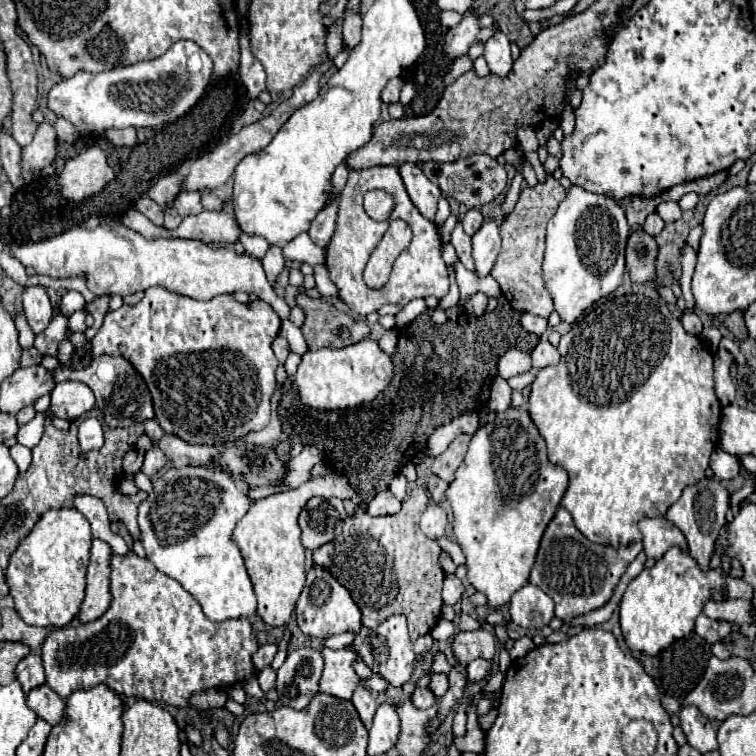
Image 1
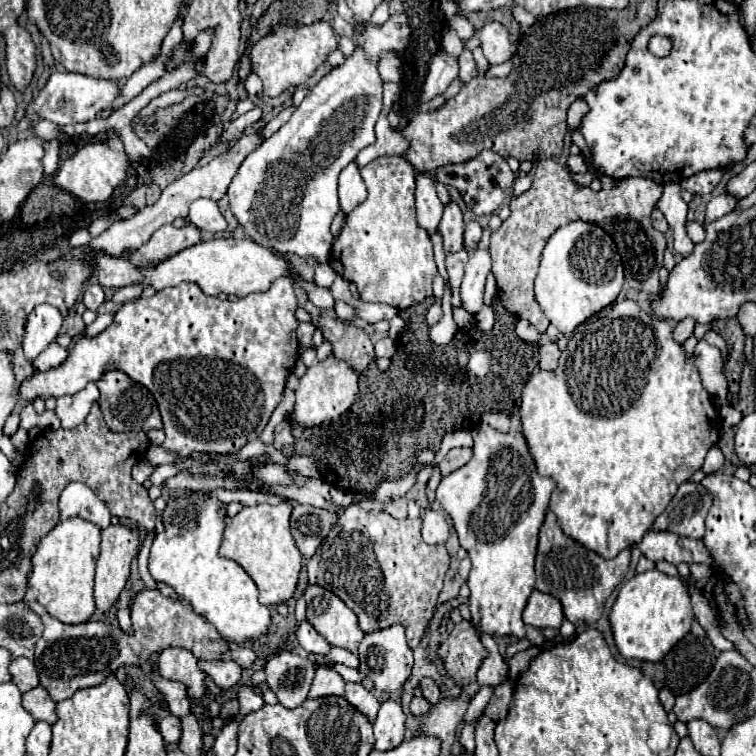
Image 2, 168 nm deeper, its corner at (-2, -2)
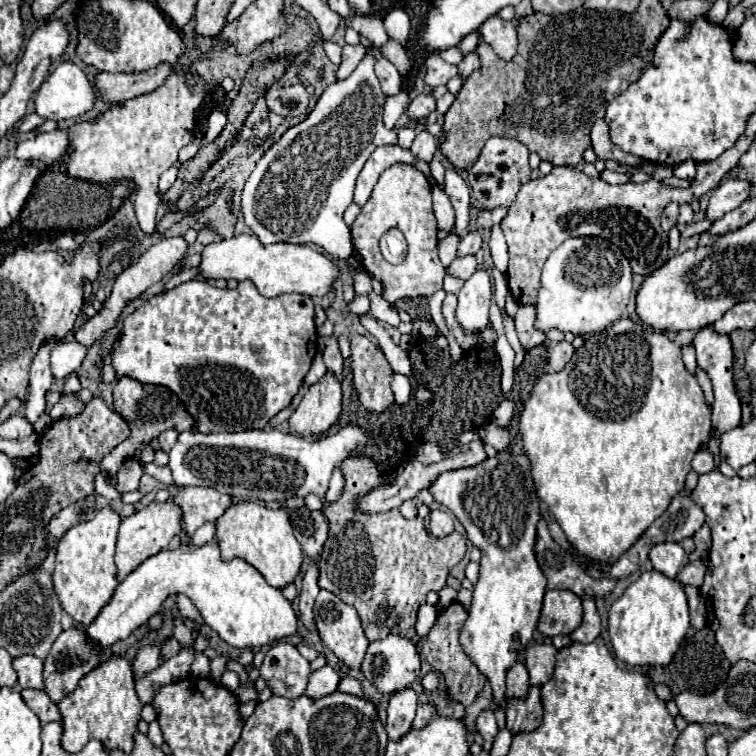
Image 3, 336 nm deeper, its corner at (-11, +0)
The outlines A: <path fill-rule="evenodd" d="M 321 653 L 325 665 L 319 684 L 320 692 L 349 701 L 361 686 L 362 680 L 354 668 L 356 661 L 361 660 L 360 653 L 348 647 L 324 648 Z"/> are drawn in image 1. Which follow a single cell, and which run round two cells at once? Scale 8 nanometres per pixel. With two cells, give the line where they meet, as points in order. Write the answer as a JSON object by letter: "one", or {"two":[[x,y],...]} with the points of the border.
{"A":"one"}

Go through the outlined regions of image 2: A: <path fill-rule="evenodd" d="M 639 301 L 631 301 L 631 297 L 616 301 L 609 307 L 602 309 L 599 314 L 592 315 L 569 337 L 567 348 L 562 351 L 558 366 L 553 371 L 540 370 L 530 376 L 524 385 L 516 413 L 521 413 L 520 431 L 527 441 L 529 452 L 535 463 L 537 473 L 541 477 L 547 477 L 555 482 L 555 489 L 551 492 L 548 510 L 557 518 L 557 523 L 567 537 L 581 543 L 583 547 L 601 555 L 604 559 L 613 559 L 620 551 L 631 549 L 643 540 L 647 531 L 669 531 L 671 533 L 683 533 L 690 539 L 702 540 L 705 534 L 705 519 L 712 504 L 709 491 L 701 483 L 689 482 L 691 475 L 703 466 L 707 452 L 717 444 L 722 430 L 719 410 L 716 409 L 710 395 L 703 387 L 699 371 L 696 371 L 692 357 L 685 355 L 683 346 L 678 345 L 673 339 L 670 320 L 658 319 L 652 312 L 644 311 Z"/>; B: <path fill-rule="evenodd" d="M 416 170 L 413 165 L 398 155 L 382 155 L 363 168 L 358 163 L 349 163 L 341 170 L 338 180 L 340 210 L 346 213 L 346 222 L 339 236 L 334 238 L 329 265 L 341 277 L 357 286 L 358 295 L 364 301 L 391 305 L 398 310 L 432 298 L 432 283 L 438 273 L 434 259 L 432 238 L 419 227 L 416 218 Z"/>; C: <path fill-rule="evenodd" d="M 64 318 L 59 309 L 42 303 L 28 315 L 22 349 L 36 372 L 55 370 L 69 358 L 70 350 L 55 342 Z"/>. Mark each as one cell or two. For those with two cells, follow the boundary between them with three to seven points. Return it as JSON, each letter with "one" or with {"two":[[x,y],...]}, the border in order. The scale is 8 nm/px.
{"A":{"two":[[688,482],[683,482],[676,489],[662,511],[654,519],[650,527],[651,529]]},"B":{"two":[[361,168],[360,174],[367,194],[360,203],[346,214]]},"C":{"two":[[54,341],[33,360],[32,364]]}}

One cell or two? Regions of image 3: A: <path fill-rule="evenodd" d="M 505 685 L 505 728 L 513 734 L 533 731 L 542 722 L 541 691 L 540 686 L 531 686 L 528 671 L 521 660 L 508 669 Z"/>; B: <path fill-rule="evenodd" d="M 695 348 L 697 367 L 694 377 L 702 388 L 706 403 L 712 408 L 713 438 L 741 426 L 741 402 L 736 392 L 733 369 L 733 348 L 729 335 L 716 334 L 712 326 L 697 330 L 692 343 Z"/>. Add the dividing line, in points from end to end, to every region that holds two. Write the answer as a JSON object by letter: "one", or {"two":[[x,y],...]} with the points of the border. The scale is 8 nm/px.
{"A":{"two":[[530,685],[524,696],[507,698]]},"B":{"two":[[697,366],[702,369],[711,382],[713,394],[711,406]]}}

